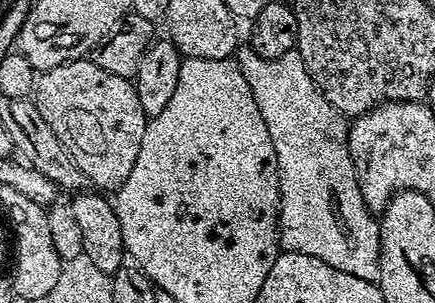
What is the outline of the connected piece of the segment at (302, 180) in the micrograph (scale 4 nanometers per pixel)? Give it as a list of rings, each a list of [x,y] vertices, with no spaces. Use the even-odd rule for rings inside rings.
[[[240,48],[237,53],[237,64],[243,72],[243,78],[247,80],[251,88],[253,99],[259,108],[261,119],[265,123],[265,127],[269,131],[269,139],[273,141],[273,151],[275,152],[275,166],[279,168],[279,243],[286,252],[304,253],[305,255],[313,255],[313,259],[321,259],[325,263],[329,263],[329,267],[333,267],[337,271],[345,271],[349,275],[353,275],[357,279],[365,279],[366,281],[375,283],[379,280],[379,226],[380,222],[376,220],[370,209],[367,208],[365,202],[361,199],[361,191],[359,190],[359,179],[355,176],[355,168],[351,162],[349,155],[349,147],[347,146],[348,122],[345,120],[344,114],[337,112],[334,107],[325,99],[325,95],[321,95],[321,91],[313,83],[313,79],[309,75],[309,71],[305,71],[305,63],[301,59],[298,51],[292,51],[281,55],[280,57],[260,57],[254,48]]]

